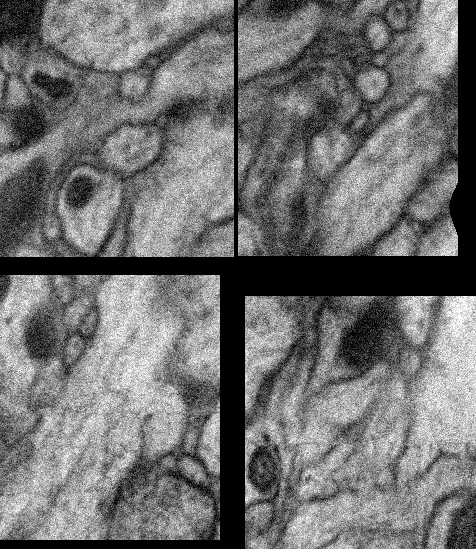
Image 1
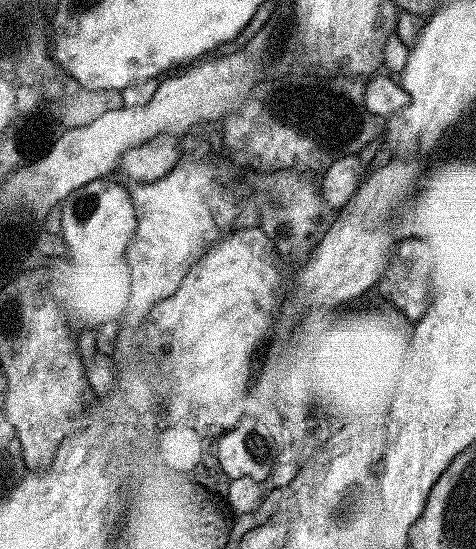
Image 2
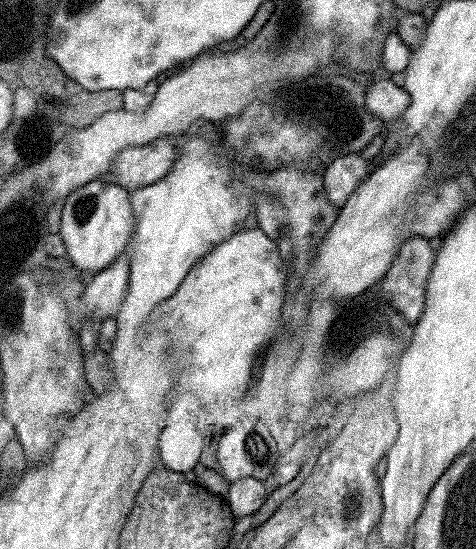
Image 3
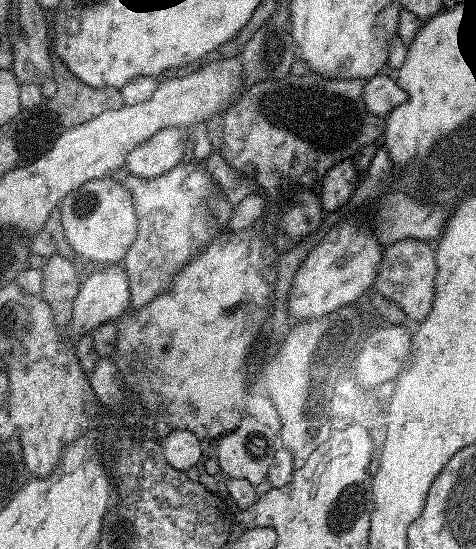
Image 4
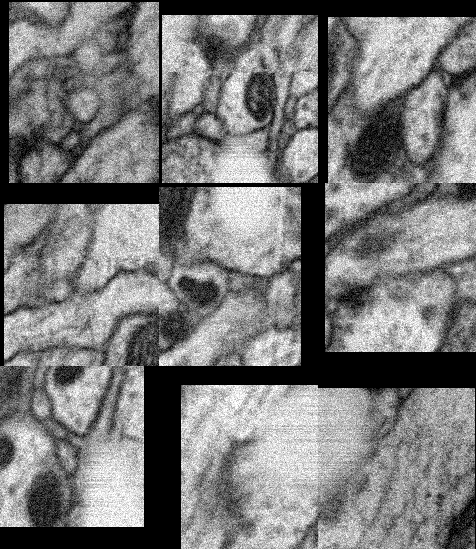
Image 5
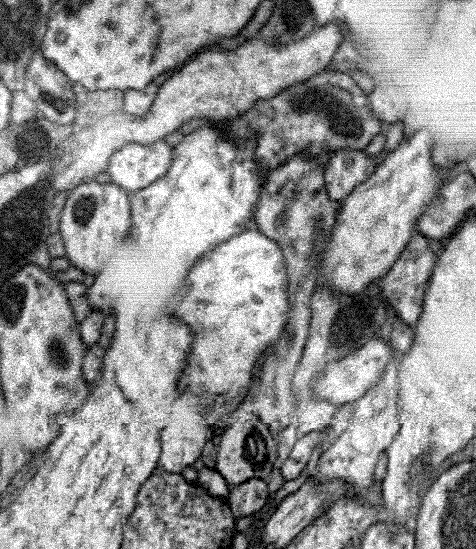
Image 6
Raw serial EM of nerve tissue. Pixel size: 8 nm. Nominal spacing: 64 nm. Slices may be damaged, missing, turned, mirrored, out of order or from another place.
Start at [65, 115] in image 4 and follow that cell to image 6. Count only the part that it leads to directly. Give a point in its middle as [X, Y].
[91, 105]

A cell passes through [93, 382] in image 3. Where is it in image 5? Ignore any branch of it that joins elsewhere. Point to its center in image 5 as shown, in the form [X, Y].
[77, 515]

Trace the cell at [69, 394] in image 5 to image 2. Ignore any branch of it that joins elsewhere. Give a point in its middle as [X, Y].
[99, 220]

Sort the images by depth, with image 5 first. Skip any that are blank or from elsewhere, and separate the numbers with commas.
5, 1, 6, 3, 2, 4

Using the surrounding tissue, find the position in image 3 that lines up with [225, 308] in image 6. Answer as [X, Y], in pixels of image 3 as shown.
[225, 308]

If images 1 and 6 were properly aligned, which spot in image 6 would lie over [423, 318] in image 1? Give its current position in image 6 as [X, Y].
[416, 297]

